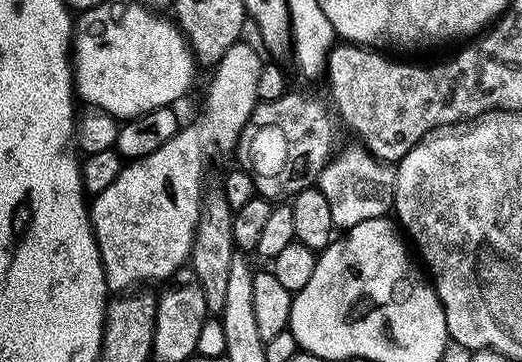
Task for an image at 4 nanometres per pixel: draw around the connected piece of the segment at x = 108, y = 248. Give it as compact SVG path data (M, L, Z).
M242 39L228 47L228 51L218 60L213 70L214 78L210 81L210 94L206 97L207 105L203 107L202 114L187 129L186 126L179 128L178 134L168 139L168 143L164 143L160 151L152 151L152 155L123 164L116 180L93 198L89 206L90 226L94 229L94 238L102 256L106 284L111 290L130 291L141 286L138 285L141 281L165 282L173 277L176 270L189 262L202 206L202 172L205 171L210 157L216 156L217 153L235 152L238 137L242 129L250 123L254 108L259 104L256 79L260 79L264 57L255 49L245 45L245 40Z

